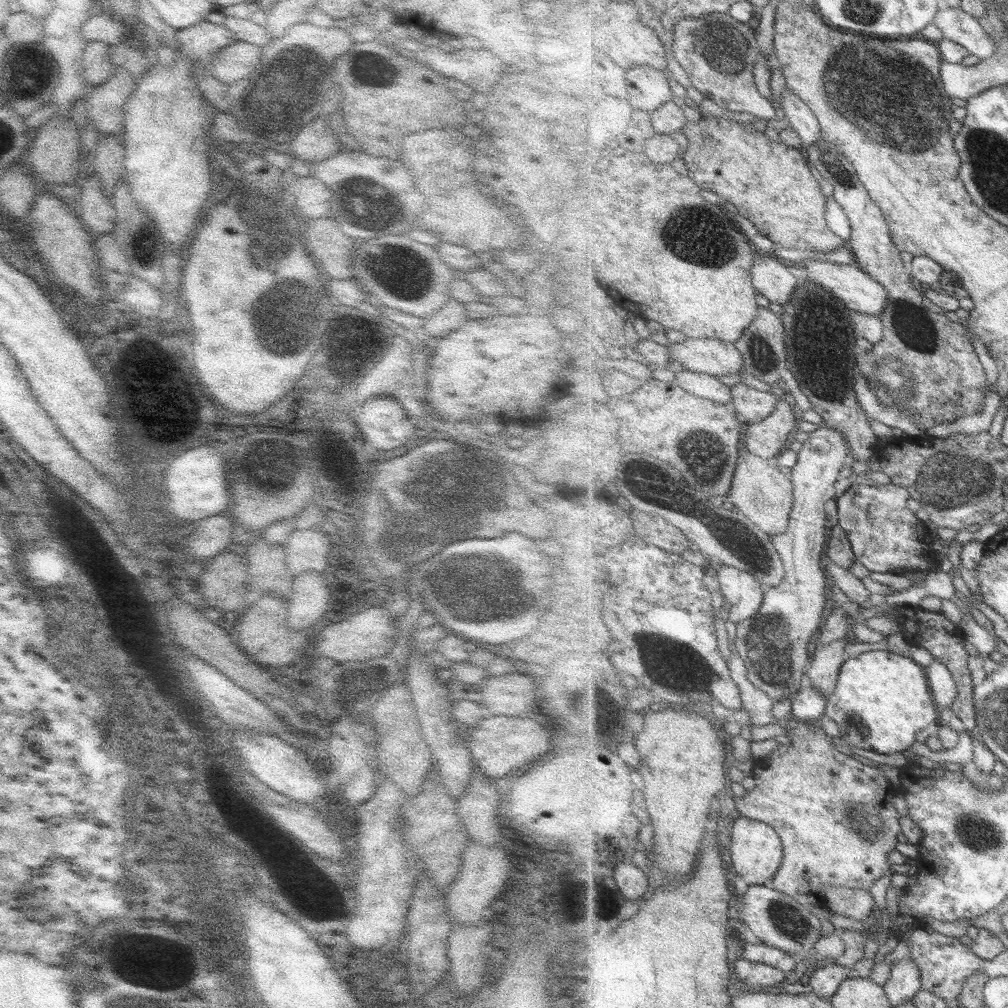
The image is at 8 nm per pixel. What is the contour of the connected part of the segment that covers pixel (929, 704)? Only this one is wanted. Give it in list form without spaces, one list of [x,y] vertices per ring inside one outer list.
[[[874,650],[847,660],[825,715],[840,726],[851,745],[880,754],[902,753],[918,742],[922,730],[939,725],[934,696],[926,667],[888,650]]]

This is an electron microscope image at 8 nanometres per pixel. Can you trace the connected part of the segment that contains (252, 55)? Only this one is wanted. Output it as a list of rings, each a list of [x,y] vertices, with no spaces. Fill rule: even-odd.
[[[236,42],[217,52],[209,67],[218,80],[234,84],[257,70],[261,63],[262,48],[248,42]]]

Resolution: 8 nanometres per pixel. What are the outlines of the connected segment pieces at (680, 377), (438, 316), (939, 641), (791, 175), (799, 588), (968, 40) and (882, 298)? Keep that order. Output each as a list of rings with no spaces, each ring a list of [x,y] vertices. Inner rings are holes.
[[[677,369],[676,376],[676,382],[700,398],[729,406],[734,402],[732,387],[726,386],[718,377],[683,369]]]
[[[452,300],[437,310],[432,318],[428,318],[426,330],[428,330],[428,334],[442,338],[442,336],[448,336],[450,332],[454,332],[456,328],[460,328],[466,320],[468,320],[466,306],[458,300]]]
[[[900,607],[895,611],[888,611],[890,614],[883,614],[888,620],[898,622],[900,632],[912,640],[912,644],[924,647],[934,656],[935,661],[946,664],[956,678],[958,685],[958,698],[954,702],[952,711],[964,723],[968,731],[976,733],[979,726],[979,713],[976,707],[976,686],[973,680],[972,672],[970,671],[970,652],[966,650],[964,640],[967,640],[960,626],[954,622],[950,622],[942,611],[931,612],[917,608]]]
[[[721,116],[703,118],[703,122],[689,124],[682,132],[690,140],[687,152],[682,155],[688,176],[702,188],[716,192],[722,201],[734,204],[739,213],[754,222],[768,238],[782,246],[810,252],[834,252],[849,246],[849,241],[838,236],[828,225],[828,197],[821,182],[812,174],[803,149],[774,142],[764,132],[752,129],[751,123],[740,123]]]
[[[825,423],[810,433],[798,455],[799,461],[792,469],[795,507],[791,514],[791,527],[786,534],[773,537],[787,568],[786,580],[780,586],[767,590],[759,616],[737,624],[734,641],[737,652],[746,661],[749,679],[776,702],[795,697],[806,684],[804,676],[813,661],[810,644],[820,632],[822,622],[825,622],[824,612],[830,594],[829,572],[824,570],[824,554],[829,550],[826,504],[837,499],[836,482],[841,479],[843,468],[852,458],[848,438]]]
[[[944,6],[939,14],[936,15],[934,23],[942,30],[944,38],[965,46],[970,51],[970,54],[977,56],[982,61],[994,56],[997,51],[997,42],[987,33],[983,22],[961,8]]]
[[[803,260],[798,266],[805,268],[810,275],[810,282],[816,283],[829,292],[836,294],[854,312],[882,316],[891,302],[891,294],[876,278],[858,264],[842,264],[831,260]]]

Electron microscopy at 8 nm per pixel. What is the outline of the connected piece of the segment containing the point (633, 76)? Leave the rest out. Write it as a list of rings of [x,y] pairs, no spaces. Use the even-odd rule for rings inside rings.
[[[648,66],[630,70],[628,80],[632,80],[632,88],[628,90],[632,92],[632,102],[636,104],[636,108],[651,113],[667,102],[678,100],[670,86],[669,75]]]

